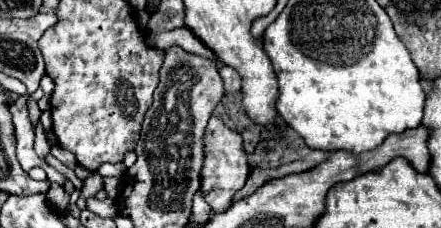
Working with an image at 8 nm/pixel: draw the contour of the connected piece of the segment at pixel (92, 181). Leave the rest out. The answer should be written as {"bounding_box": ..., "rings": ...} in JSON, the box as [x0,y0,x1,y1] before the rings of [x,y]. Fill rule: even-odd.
{"bounding_box":[80,173,102,199],"rings":[[[92,173],[92,175],[88,175],[88,177],[84,179],[82,189],[80,189],[80,197],[82,197],[82,199],[94,197],[100,189],[102,189],[102,175],[100,175],[100,173]]]}

